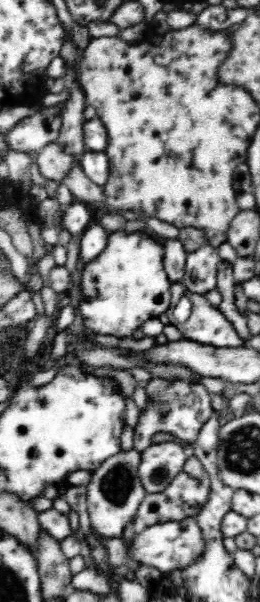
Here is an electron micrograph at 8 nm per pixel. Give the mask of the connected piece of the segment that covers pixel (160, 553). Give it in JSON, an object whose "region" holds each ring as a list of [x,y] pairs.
{"region":[[[185,517],[181,521],[168,521],[150,526],[140,533],[136,543],[128,553],[141,564],[157,568],[162,573],[173,572],[174,569],[185,569],[195,563],[205,550],[205,540],[201,527],[195,517]]]}

